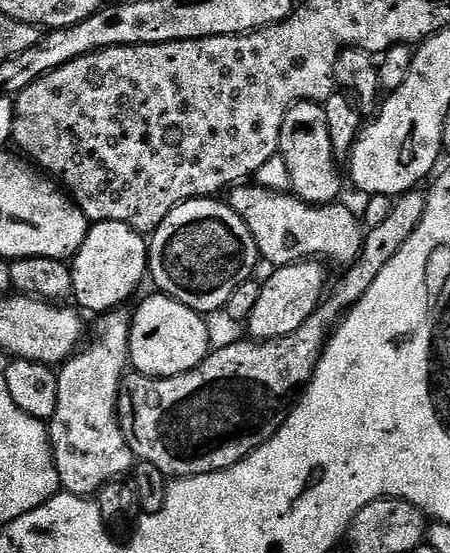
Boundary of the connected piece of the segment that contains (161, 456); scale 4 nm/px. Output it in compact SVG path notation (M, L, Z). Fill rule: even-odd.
M415 190L394 200L392 214L388 214L382 225L365 233L361 254L343 271L346 273L343 274L342 281L335 286L334 293L332 288L308 318L308 322L304 322L304 326L300 326L300 330L290 336L261 342L245 338L246 340L240 341L239 344L230 344L219 352L218 349L211 351L210 355L192 370L179 376L127 375L118 391L118 421L135 457L144 462L152 462L152 466L156 466L156 470L163 472L167 478L199 476L228 470L236 466L236 462L248 458L260 446L264 446L264 442L271 440L280 430L280 426L284 426L290 416L290 409L314 377L322 351L326 348L328 334L333 333L342 317L360 302L360 298L364 298L364 294L368 294L368 290L372 290L376 274L380 274L380 270L384 270L384 266L388 266L388 262L392 262L392 258L400 254L400 246L404 246L404 242L412 238L416 226L420 226L427 197L425 191Z

